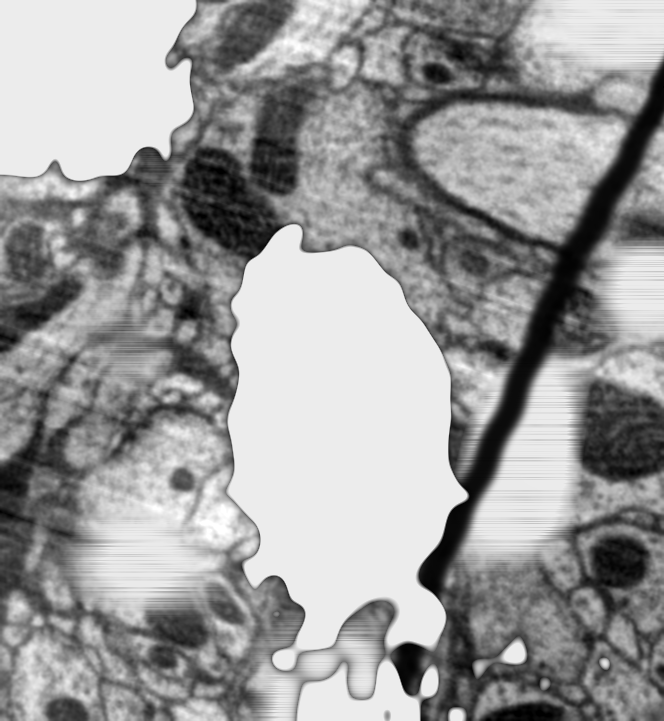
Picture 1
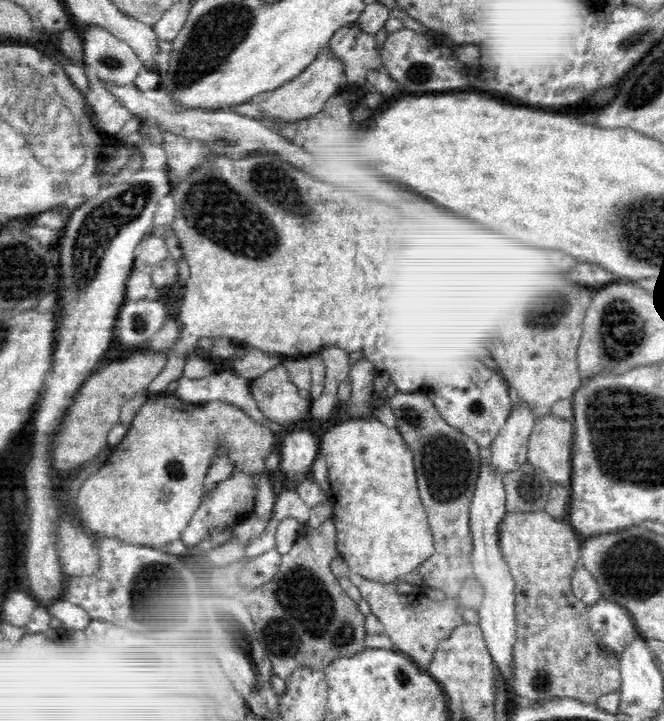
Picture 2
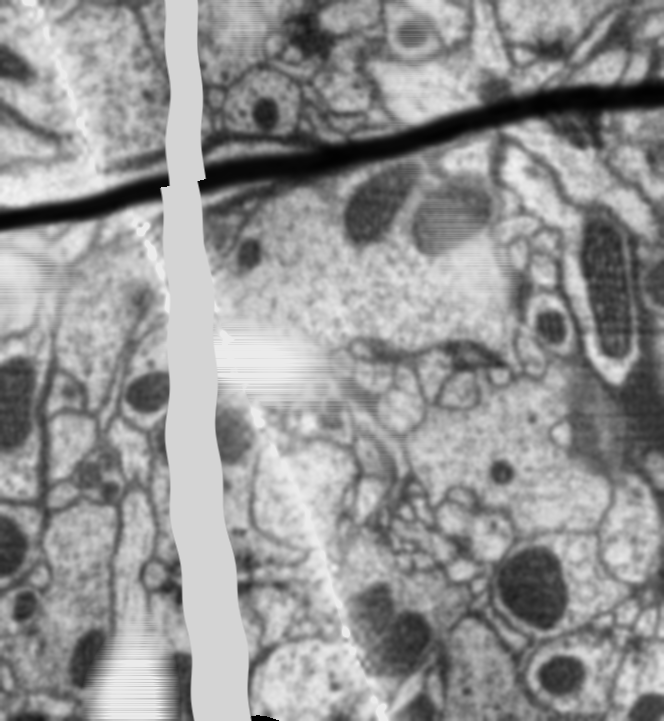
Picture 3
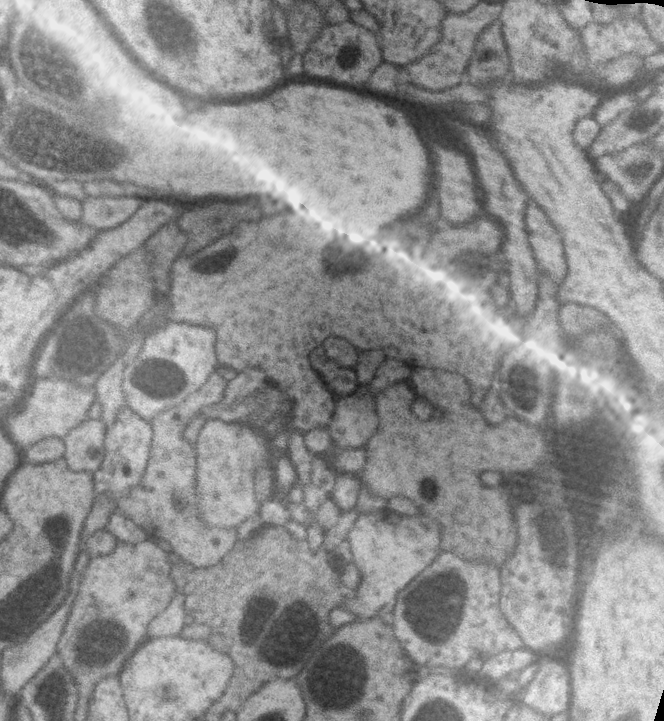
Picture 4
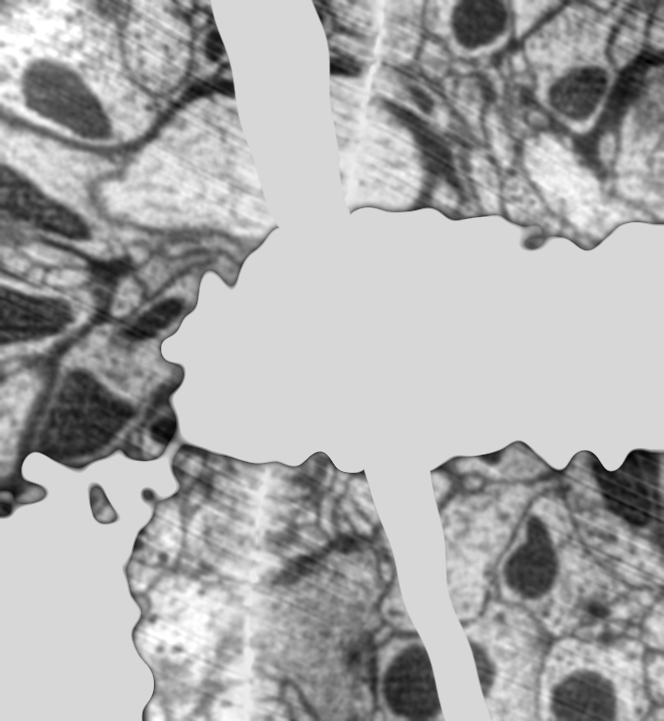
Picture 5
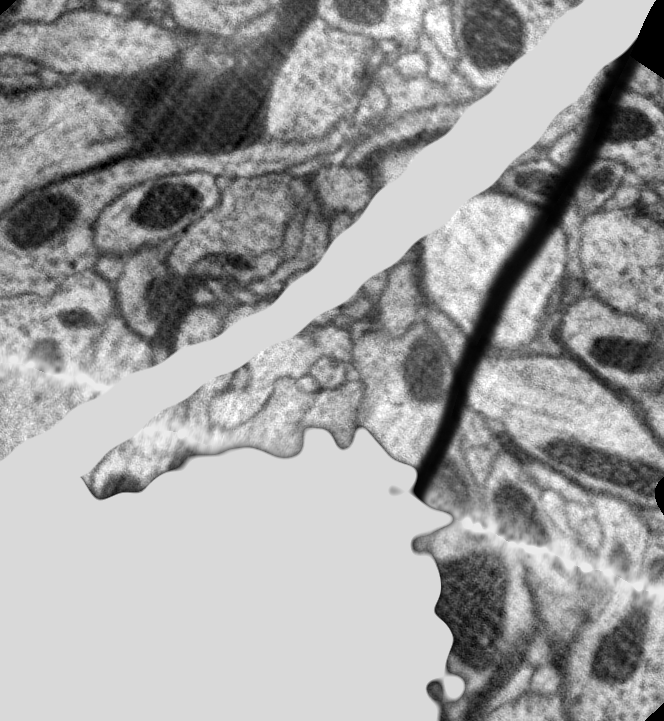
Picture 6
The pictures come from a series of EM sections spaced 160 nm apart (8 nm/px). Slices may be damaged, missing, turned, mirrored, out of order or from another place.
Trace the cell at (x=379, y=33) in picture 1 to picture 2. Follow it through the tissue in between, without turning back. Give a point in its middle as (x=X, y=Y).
(x=358, y=50)

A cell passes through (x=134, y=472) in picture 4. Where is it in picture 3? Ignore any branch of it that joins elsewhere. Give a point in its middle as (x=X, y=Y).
(x=134, y=456)

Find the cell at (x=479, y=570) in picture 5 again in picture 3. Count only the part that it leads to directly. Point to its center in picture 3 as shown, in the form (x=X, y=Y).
(x=486, y=535)

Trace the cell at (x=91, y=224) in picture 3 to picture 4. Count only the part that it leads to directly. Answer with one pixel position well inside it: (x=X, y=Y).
(x=101, y=213)

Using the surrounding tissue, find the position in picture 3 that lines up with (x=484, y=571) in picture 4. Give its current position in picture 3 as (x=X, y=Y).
(x=571, y=527)

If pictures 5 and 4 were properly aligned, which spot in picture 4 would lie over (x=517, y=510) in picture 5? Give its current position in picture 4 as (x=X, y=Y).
(x=437, y=539)

